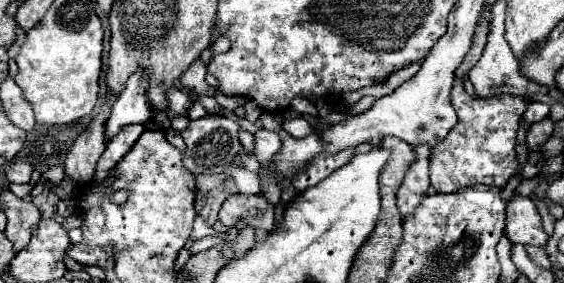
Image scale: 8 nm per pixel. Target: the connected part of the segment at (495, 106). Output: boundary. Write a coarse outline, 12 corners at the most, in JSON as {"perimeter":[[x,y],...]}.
{"perimeter":[[455,80],[457,124],[431,148],[449,194],[517,172],[523,98],[471,98]]}

